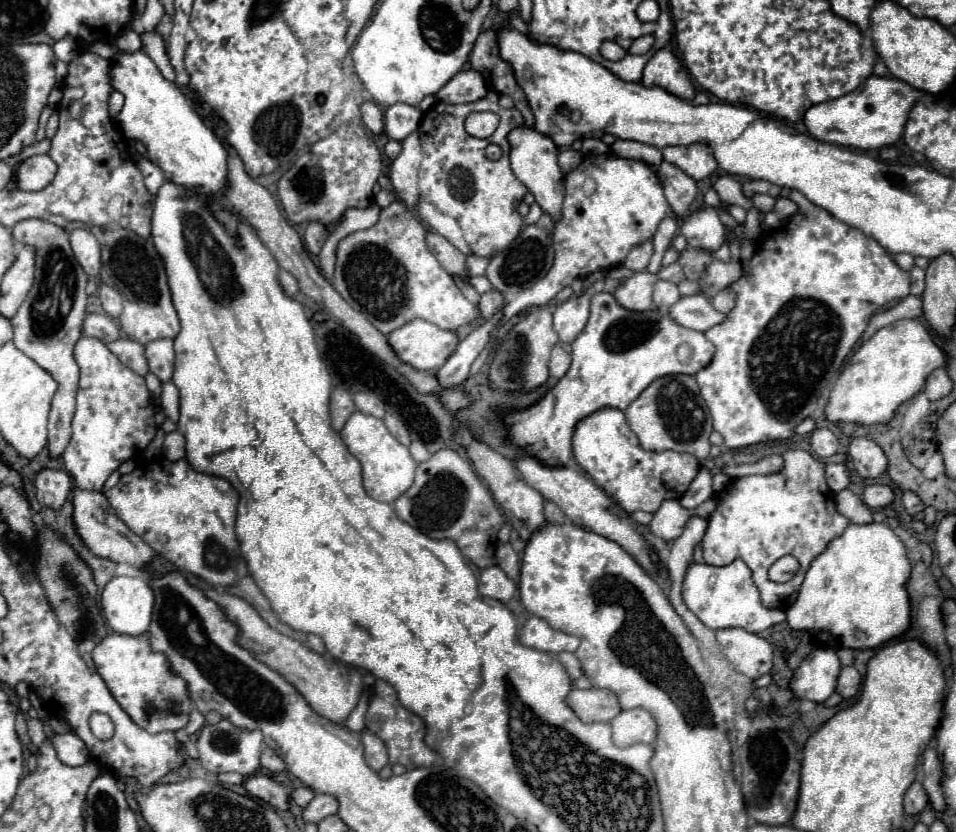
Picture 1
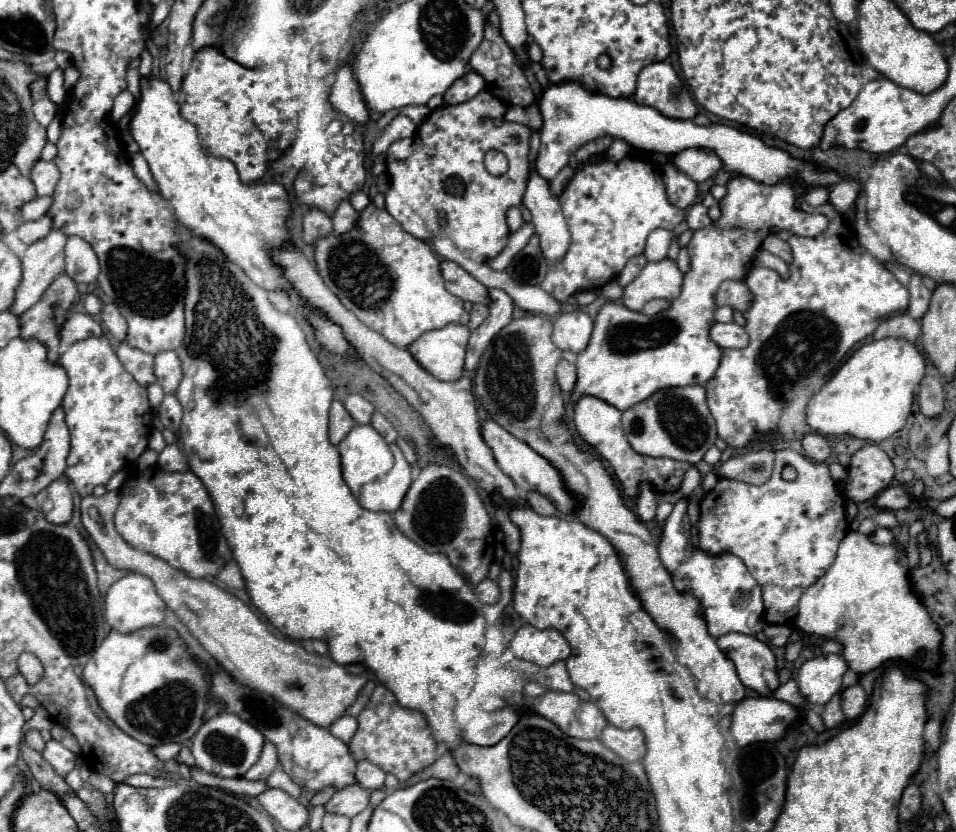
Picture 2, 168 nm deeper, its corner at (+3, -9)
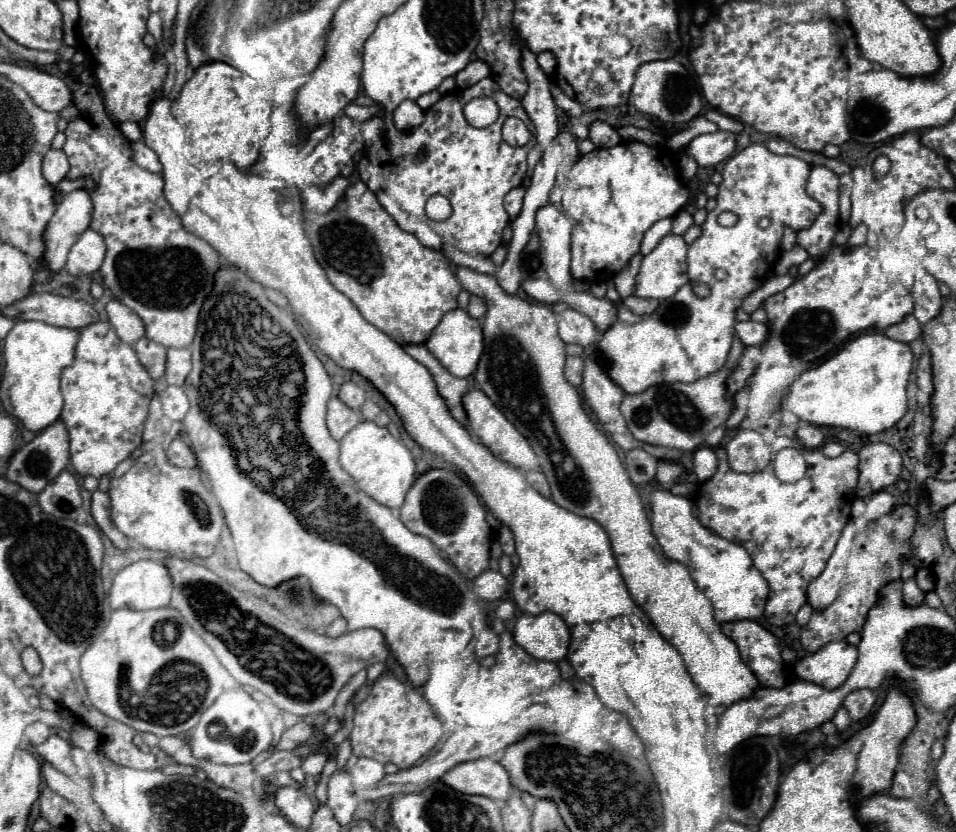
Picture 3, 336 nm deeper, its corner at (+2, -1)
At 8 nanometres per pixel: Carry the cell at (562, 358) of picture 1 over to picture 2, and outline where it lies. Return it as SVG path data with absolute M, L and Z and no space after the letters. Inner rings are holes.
M561 360L557 364L557 384L561 386L563 392L571 392L573 386L575 386L575 380L577 380L577 374L575 374L575 366L569 364L567 360Z

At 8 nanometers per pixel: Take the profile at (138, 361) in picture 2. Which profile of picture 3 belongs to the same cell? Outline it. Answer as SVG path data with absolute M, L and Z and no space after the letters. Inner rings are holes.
M142 338L134 344L134 350L140 358L140 362L146 366L148 374L156 380L160 376L164 376L164 360L166 360L166 350L162 344L156 344L148 338Z

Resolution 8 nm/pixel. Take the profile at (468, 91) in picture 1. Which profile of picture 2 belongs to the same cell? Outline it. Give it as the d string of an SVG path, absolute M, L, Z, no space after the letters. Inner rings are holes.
M469 72L463 78L455 80L455 84L451 84L451 88L447 88L447 92L443 94L443 102L445 104L463 104L463 102L475 98L483 88L485 88L485 80L477 72Z

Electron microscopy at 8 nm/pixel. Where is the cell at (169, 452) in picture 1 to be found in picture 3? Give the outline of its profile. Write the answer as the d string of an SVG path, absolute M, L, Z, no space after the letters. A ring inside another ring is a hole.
M176 438L176 440L168 446L166 452L168 452L168 460L170 460L174 466L184 466L184 468L194 468L194 466L196 466L196 458L194 458L190 446L188 446L184 440L180 440L180 438Z

